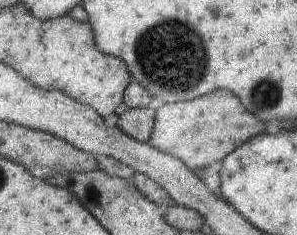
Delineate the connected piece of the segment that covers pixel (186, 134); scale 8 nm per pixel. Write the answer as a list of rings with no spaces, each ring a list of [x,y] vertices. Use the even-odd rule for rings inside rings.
[[[220,89],[218,93],[200,97],[196,101],[167,103],[159,107],[153,137],[148,145],[180,158],[191,170],[206,169],[207,165],[223,161],[237,147],[264,131],[265,121],[250,113],[232,91]]]

